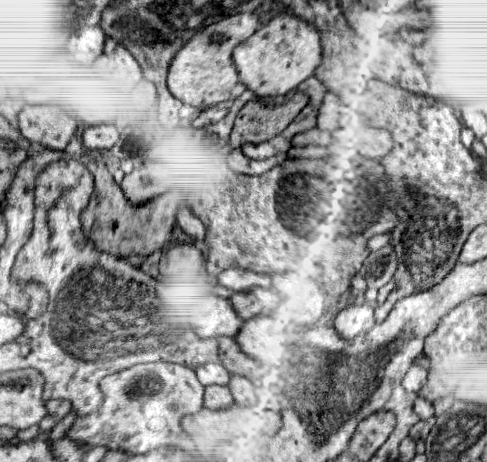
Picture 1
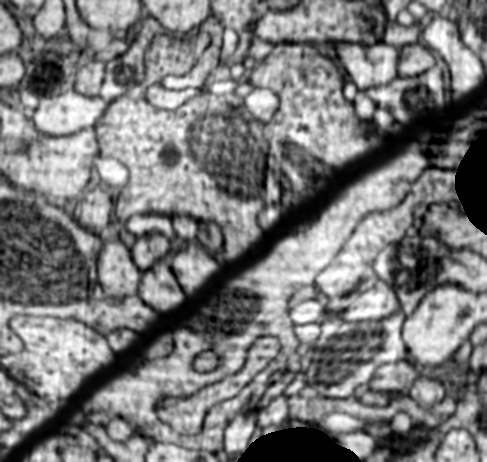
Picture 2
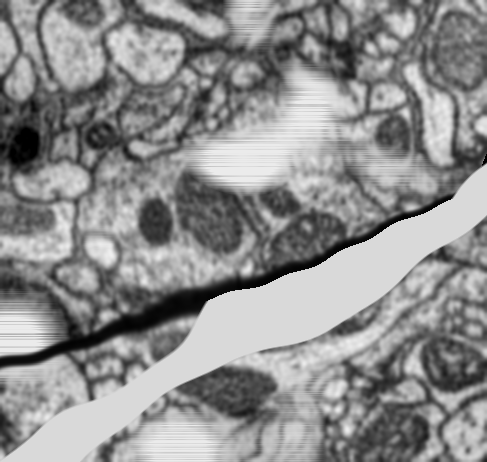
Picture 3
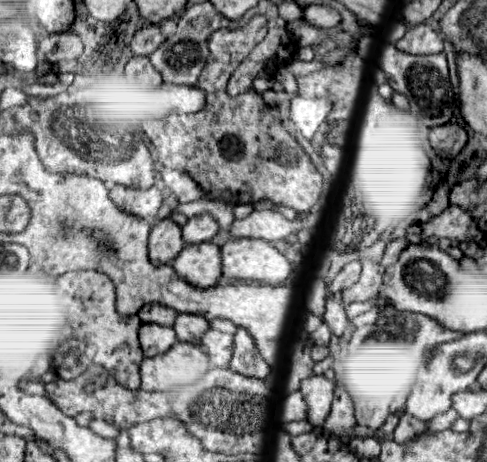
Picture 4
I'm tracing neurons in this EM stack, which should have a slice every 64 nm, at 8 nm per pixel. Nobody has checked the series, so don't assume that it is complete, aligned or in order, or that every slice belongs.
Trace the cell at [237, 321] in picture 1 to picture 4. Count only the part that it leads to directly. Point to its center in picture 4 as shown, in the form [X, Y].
[165, 242]

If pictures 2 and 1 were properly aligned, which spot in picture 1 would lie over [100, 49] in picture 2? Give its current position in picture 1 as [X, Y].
[189, 119]

